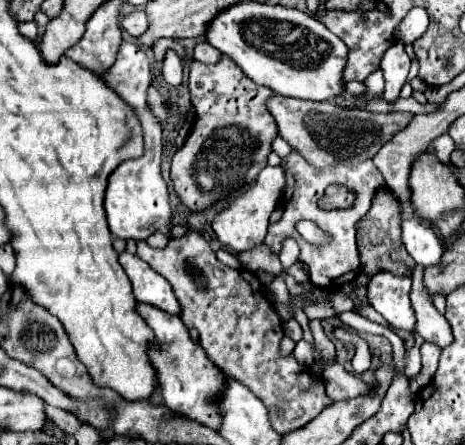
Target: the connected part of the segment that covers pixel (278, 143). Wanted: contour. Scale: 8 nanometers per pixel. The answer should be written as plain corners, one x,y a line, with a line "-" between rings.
276,137
272,149
274,149
274,153
280,157
280,163
286,163
286,155
290,155
290,151
292,151
290,145
288,145
282,137

